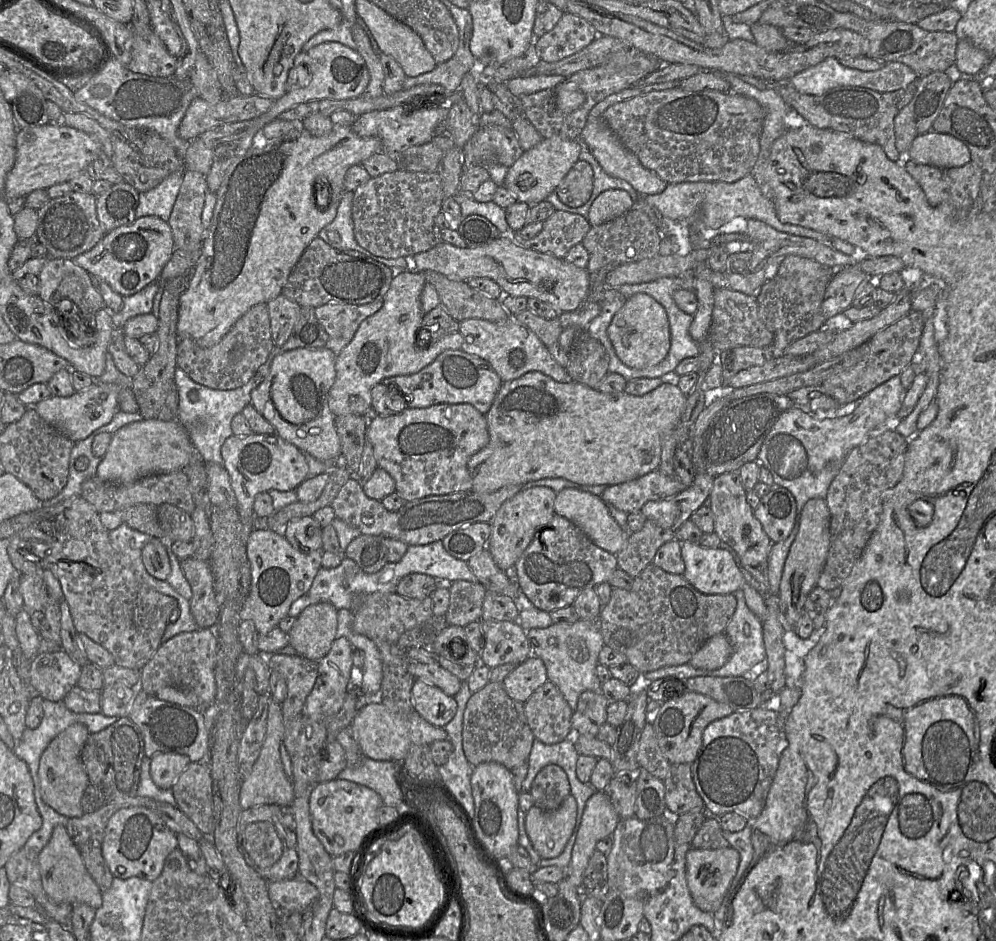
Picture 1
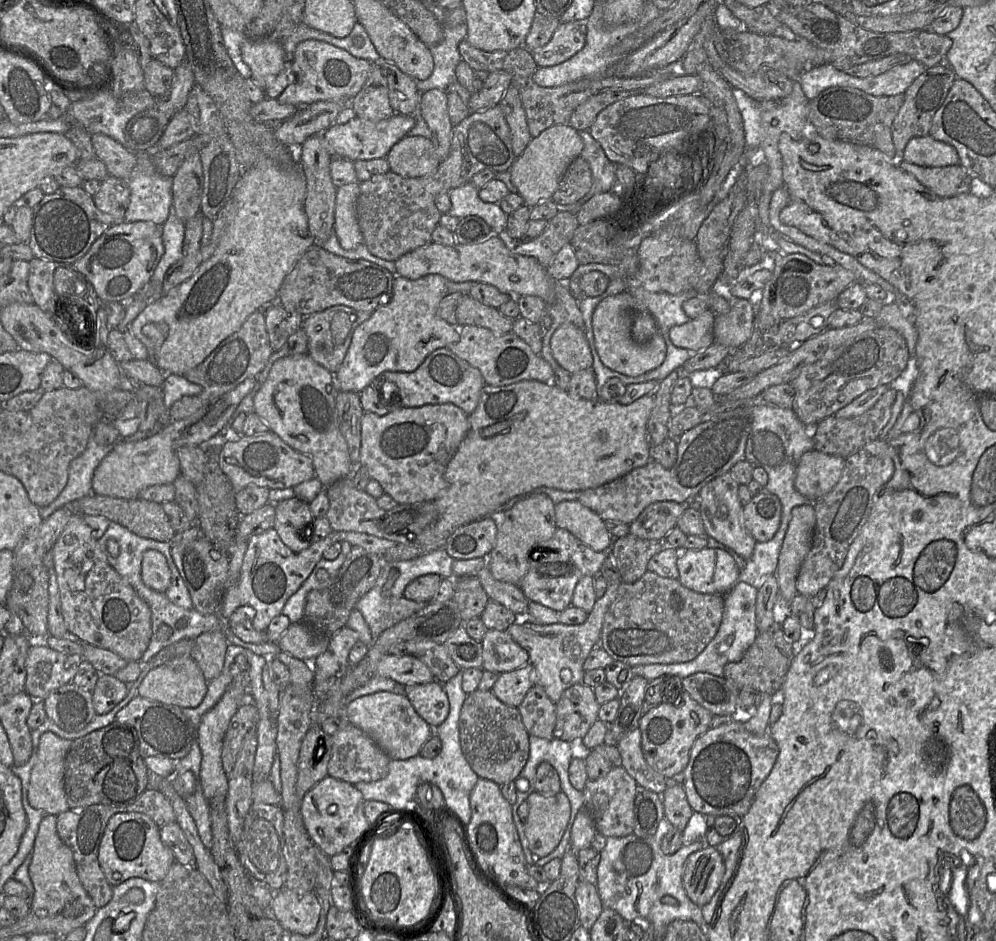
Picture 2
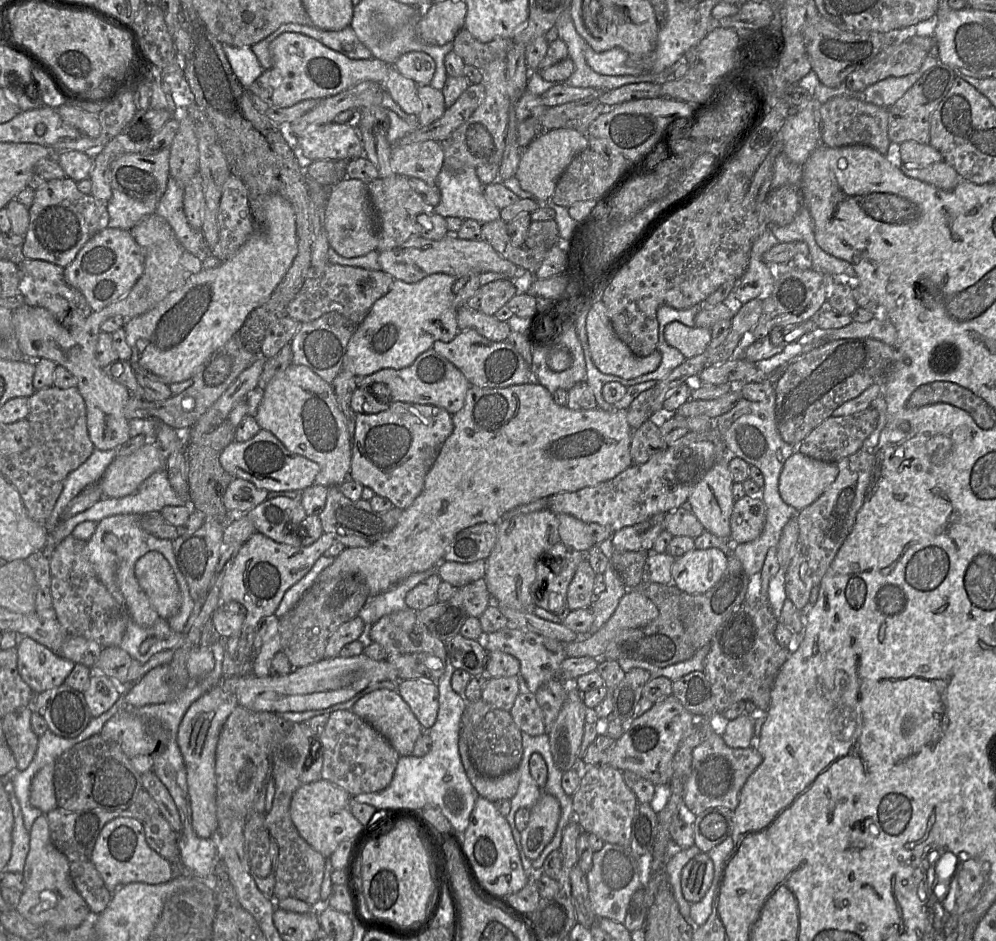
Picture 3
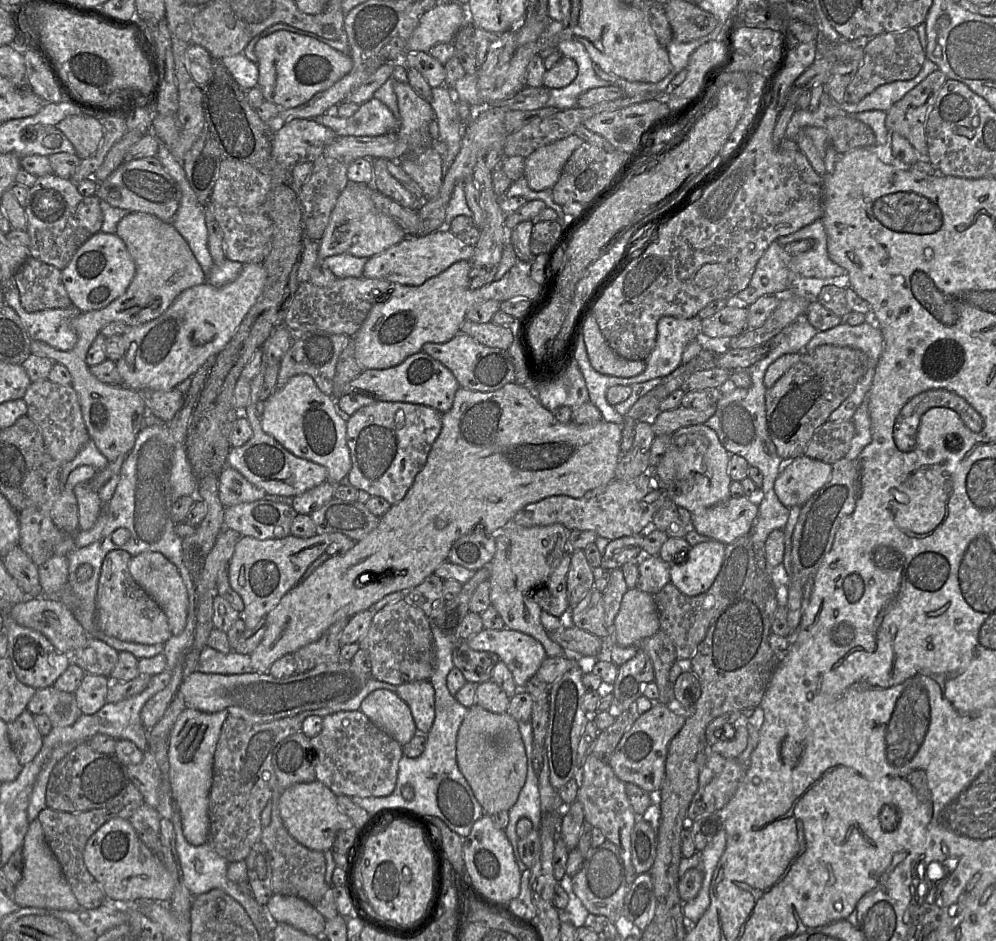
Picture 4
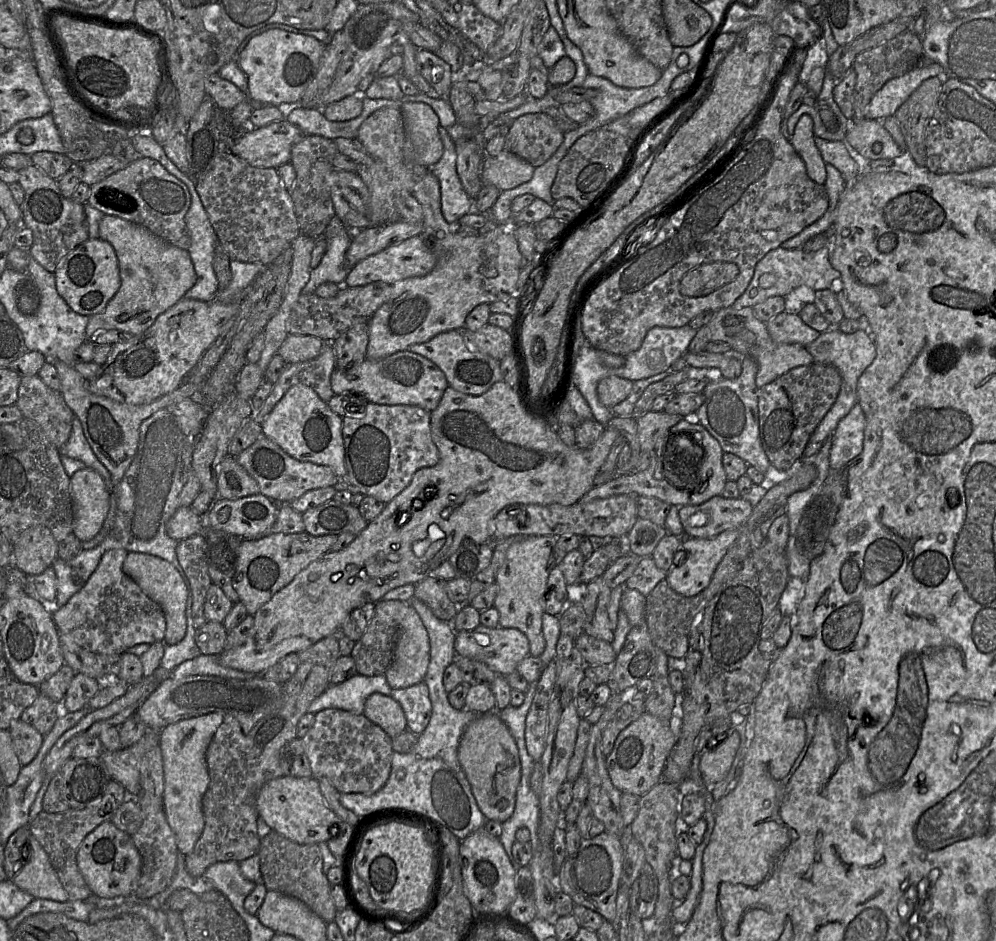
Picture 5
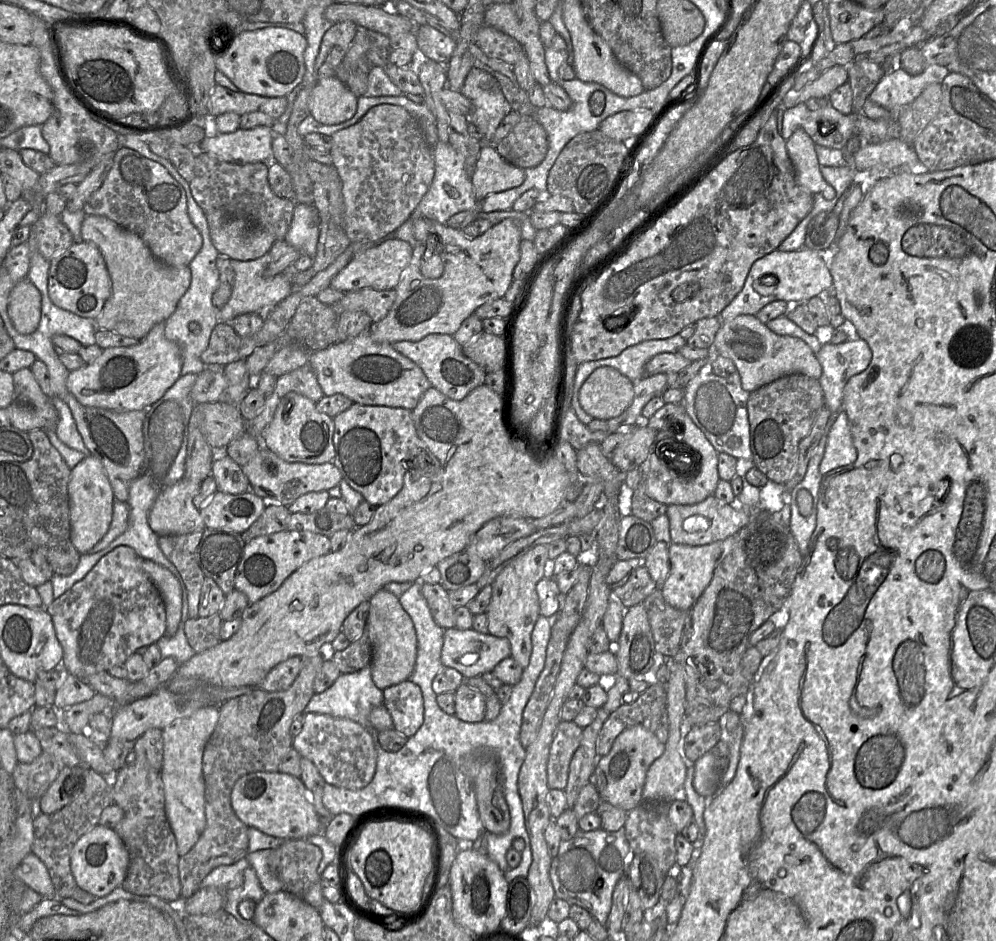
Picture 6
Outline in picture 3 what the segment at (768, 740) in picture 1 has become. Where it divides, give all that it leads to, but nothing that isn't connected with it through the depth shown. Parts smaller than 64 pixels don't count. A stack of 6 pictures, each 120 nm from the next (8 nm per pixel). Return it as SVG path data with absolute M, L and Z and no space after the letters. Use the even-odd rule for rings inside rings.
M710 733L692 752L691 773L684 790L684 807L694 815L709 808L734 811L739 804L741 789L762 761L763 757L757 748L731 748L724 742L722 735Z

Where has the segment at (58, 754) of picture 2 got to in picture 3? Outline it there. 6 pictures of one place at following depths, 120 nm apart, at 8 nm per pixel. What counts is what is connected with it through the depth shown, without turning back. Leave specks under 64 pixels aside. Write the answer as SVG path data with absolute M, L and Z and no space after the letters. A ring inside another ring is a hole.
M55 762L44 765L34 775L29 788L29 803L42 811L42 815L57 808L53 774Z

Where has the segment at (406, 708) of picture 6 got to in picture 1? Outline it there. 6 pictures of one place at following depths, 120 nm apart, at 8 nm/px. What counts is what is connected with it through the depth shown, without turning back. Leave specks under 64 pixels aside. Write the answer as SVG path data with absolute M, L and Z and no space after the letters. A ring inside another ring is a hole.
M415 680L411 696L415 710L436 727L444 728L456 714L455 698L425 681Z

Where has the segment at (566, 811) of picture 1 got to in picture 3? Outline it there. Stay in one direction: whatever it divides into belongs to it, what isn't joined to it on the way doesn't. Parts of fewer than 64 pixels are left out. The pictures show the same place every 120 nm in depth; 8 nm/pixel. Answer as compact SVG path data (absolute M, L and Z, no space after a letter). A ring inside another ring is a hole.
M542 793L530 810L526 828L521 832L521 844L527 858L536 860L551 842L560 819L561 808L558 799Z

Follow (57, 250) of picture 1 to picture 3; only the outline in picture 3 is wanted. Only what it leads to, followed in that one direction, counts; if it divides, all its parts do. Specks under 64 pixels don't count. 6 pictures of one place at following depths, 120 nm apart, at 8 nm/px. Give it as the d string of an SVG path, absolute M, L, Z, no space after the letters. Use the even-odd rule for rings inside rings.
M65 177L48 180L35 190L34 201L29 208L29 219L19 256L51 262L65 268L76 258L88 240L108 227L109 214L105 204L91 194L80 192L77 182Z

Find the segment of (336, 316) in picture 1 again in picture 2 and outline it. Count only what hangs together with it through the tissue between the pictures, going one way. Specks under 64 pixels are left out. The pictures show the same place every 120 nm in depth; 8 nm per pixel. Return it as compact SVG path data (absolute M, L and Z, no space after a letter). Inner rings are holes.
M336 305L306 316L303 319L302 328L308 338L307 355L335 374L346 356L354 331L360 324L368 320L371 314L372 312L356 311L345 305ZM338 312L356 315L356 320L352 323L350 331L341 345L333 342L330 330L332 317Z

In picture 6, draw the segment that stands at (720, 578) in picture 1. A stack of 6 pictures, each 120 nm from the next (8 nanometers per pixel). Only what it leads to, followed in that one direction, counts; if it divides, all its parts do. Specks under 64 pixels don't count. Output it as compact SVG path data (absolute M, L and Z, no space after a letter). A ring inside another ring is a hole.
M735 535L700 546L670 544L670 572L664 583L660 586L665 601L674 608L689 611L709 585L718 560L724 551L728 550L734 543Z

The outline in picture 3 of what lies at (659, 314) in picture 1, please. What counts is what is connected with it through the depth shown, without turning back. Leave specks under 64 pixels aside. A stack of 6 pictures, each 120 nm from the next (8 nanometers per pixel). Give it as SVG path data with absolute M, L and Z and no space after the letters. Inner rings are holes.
M601 300L595 302L589 310L586 320L586 333L592 361L603 374L629 380L655 371L661 363L661 353L657 350L647 357L638 357L632 353L629 347L615 334L607 316L605 305Z

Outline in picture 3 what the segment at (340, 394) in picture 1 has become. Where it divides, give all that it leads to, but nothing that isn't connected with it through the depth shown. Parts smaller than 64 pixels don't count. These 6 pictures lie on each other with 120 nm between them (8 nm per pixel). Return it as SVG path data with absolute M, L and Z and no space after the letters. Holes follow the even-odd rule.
M444 273L431 274L416 283L394 279L390 291L372 305L349 340L342 370L360 379L381 369L402 369L431 349L434 342L451 342L460 332L453 306L456 280Z

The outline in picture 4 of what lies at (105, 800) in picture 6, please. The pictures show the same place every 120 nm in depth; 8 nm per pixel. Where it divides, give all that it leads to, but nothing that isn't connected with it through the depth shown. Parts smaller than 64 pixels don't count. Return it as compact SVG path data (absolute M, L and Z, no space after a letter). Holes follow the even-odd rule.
M129 785L130 792L125 792L117 806L94 809L79 813L69 813L45 807L38 813L45 841L53 855L58 860L62 872L68 881L73 894L82 908L95 909L103 905L107 899L102 888L95 878L87 870L83 852L89 838L106 822L115 818L129 819L142 805L144 799L140 791L133 785Z

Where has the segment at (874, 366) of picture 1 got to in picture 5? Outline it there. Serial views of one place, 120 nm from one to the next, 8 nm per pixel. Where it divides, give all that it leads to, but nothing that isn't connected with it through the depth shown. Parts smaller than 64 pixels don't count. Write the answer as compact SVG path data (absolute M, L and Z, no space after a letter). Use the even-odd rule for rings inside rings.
M813 362L758 388L759 437L771 466L786 471L802 458L811 435L836 401L841 385L836 367Z

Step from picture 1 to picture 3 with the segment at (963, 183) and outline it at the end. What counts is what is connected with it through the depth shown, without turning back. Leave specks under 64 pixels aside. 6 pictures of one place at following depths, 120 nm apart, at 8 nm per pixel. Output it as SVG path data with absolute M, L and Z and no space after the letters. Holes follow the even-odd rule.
M945 161L925 167L910 167L902 164L900 169L908 177L919 179L944 191L953 190L962 180L957 171Z

